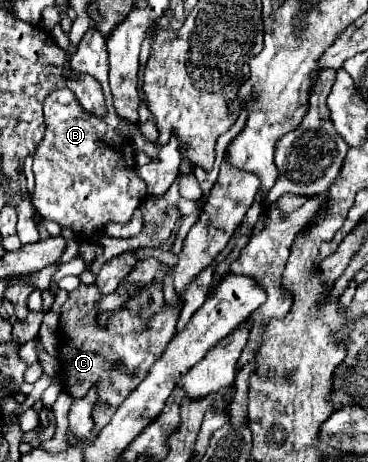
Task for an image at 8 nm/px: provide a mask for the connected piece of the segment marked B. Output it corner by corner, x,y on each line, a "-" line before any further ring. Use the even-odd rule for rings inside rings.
104,85
106,115
96,117
82,111
70,89
56,89
44,101
46,133
34,155
34,193
32,205
42,219
52,219
60,227
70,227
86,239
94,239
108,221
128,223
132,213
146,199
146,185
138,179
132,145
116,135
118,127
130,127
120,121
112,107
112,93

